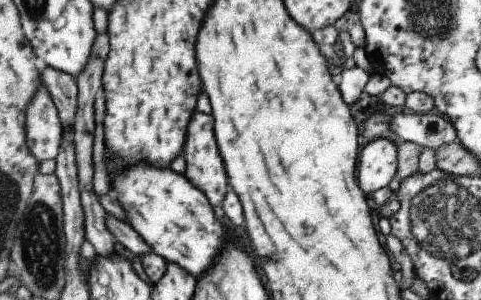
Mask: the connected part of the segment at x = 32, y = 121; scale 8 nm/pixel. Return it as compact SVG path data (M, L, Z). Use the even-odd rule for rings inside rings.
M45 83L25 111L27 147L38 162L55 160L61 149L63 125Z

